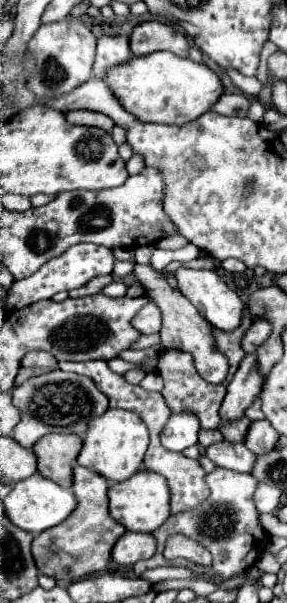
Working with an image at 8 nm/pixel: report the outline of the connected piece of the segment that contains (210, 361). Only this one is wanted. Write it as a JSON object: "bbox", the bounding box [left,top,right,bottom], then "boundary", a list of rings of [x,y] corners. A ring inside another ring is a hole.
{"bbox":[135,266,229,384],"boundary":[[[135,266],[135,278],[145,286],[147,296],[159,304],[161,312],[163,312],[163,328],[161,328],[161,344],[165,348],[171,350],[183,350],[189,352],[195,360],[195,368],[199,372],[199,376],[211,384],[221,384],[227,376],[229,370],[229,360],[223,352],[217,352],[217,344],[213,344],[213,326],[209,322],[205,322],[203,316],[199,316],[197,308],[193,308],[193,304],[189,304],[189,300],[173,290],[167,280],[163,278],[163,274],[155,272],[151,266]]]}

